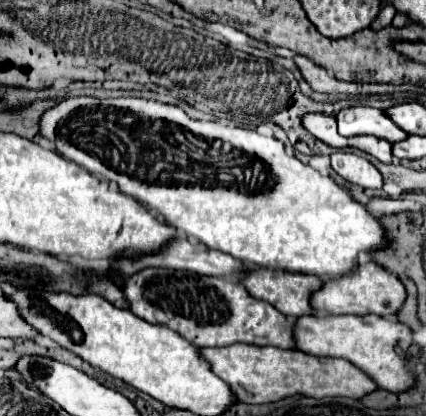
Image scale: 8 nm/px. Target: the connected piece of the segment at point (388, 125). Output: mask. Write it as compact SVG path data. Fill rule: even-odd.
M372 107L342 109L336 115L336 121L338 121L338 133L342 133L344 137L374 135L390 143L398 143L408 137L408 133L398 129L398 125L394 125L394 121L386 117L386 113L380 113L380 109L372 109Z

